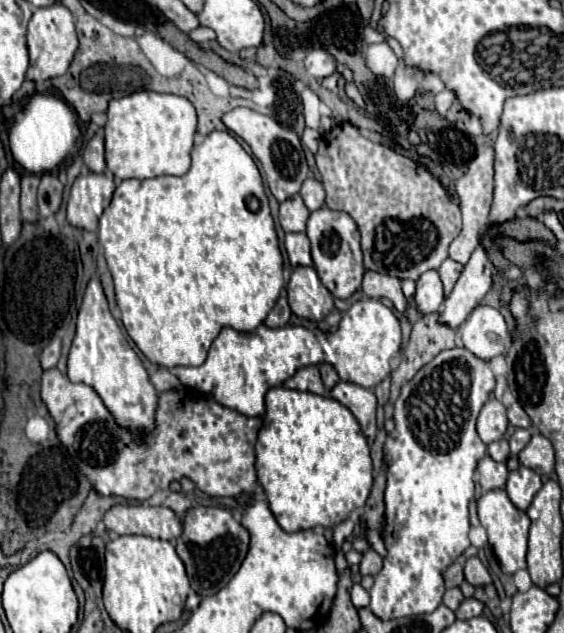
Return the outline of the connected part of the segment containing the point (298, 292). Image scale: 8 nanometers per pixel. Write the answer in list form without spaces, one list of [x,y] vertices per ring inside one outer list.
[[[294,267],[286,291],[292,313],[302,319],[322,321],[334,307],[334,297],[318,279],[314,267]]]

